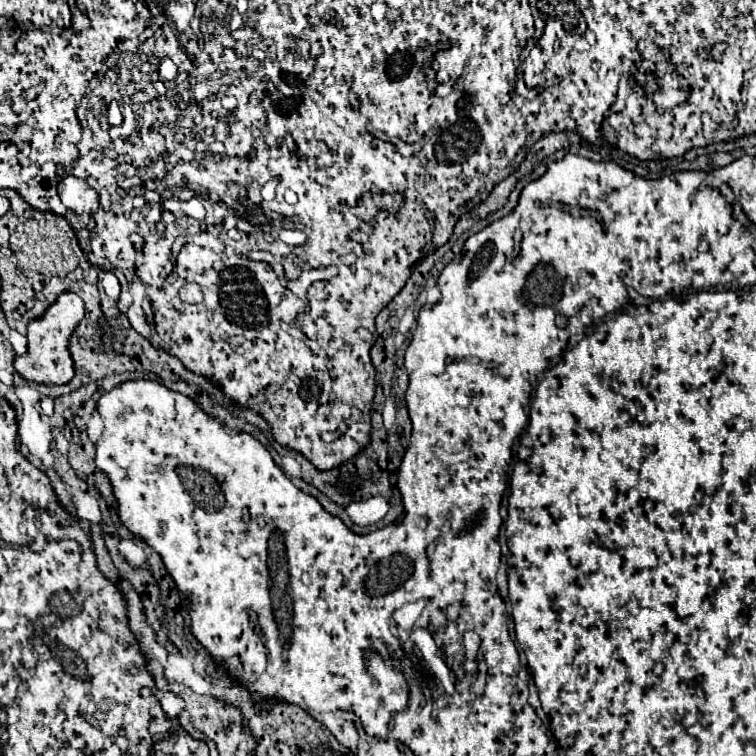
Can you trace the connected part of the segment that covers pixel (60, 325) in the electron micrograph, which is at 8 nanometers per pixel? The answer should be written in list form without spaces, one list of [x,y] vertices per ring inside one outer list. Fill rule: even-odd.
[[[74,292],[60,294],[58,300],[54,304],[50,304],[50,308],[38,320],[30,320],[30,324],[28,324],[28,350],[26,350],[26,354],[14,358],[14,370],[22,378],[26,378],[28,382],[34,382],[34,384],[56,384],[56,386],[68,384],[74,378],[74,362],[70,356],[70,338],[72,338],[72,332],[76,330],[76,326],[80,324],[82,318],[84,318],[82,298]]]

